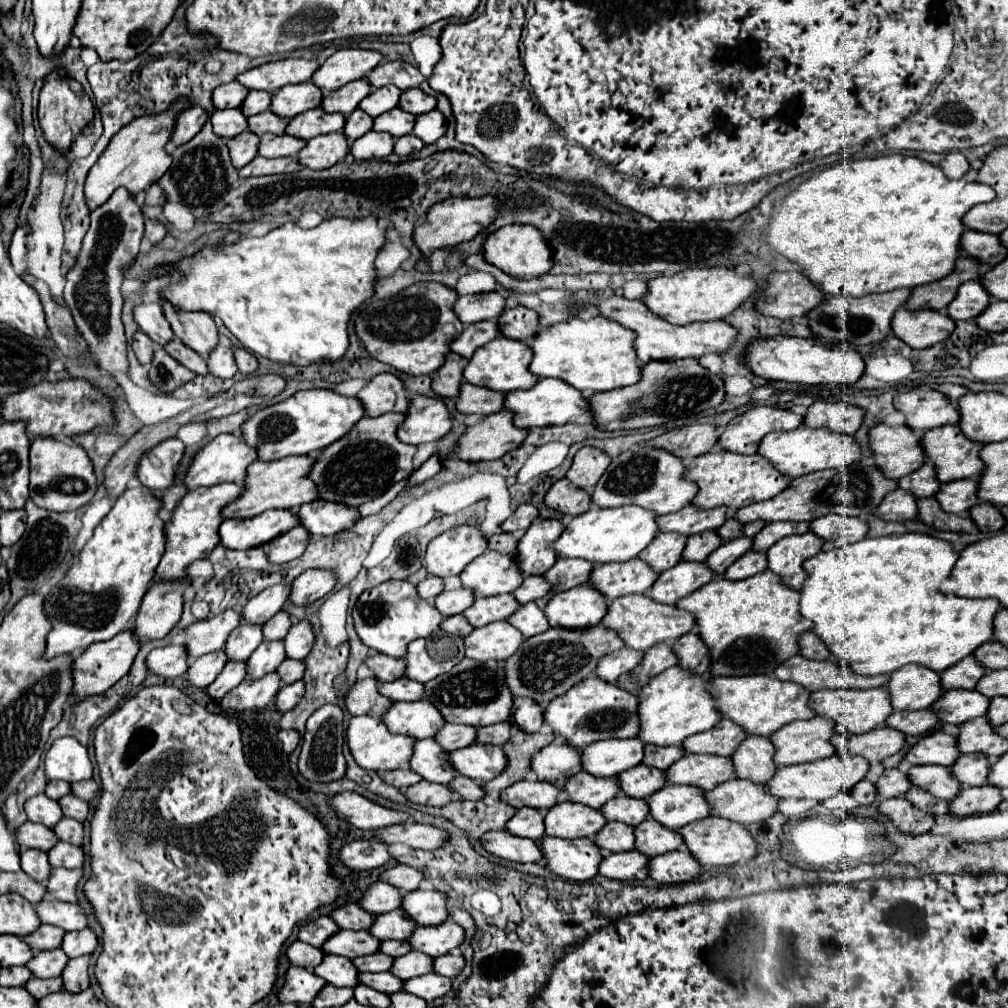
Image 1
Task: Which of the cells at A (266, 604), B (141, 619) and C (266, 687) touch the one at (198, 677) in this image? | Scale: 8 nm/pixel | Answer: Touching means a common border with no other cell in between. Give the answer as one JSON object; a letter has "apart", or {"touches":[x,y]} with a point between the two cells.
{"A":"apart","B":"apart","C":"apart"}

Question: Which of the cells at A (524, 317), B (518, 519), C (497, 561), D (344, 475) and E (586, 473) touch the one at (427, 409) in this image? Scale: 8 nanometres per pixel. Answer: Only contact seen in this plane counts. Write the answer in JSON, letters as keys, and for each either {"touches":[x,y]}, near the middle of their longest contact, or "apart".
{"A":"apart","B":"apart","C":"apart","D":{"touches":[398,438]},"E":"apart"}

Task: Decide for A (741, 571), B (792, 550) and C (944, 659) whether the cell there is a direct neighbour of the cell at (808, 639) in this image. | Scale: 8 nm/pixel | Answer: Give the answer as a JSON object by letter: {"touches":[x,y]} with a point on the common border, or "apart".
{"A":"apart","B":"apart","C":{"touches":[824,642]}}

